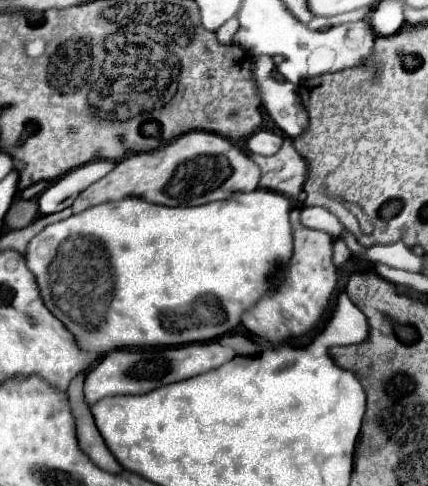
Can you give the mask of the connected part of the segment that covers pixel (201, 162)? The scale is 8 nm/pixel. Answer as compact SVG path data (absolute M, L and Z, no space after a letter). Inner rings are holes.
M189 131L169 145L149 153L131 155L117 163L115 171L87 187L71 205L73 213L89 207L121 201L125 197L139 197L159 205L203 205L231 197L235 191L253 191L259 183L259 167L229 139L209 131Z

